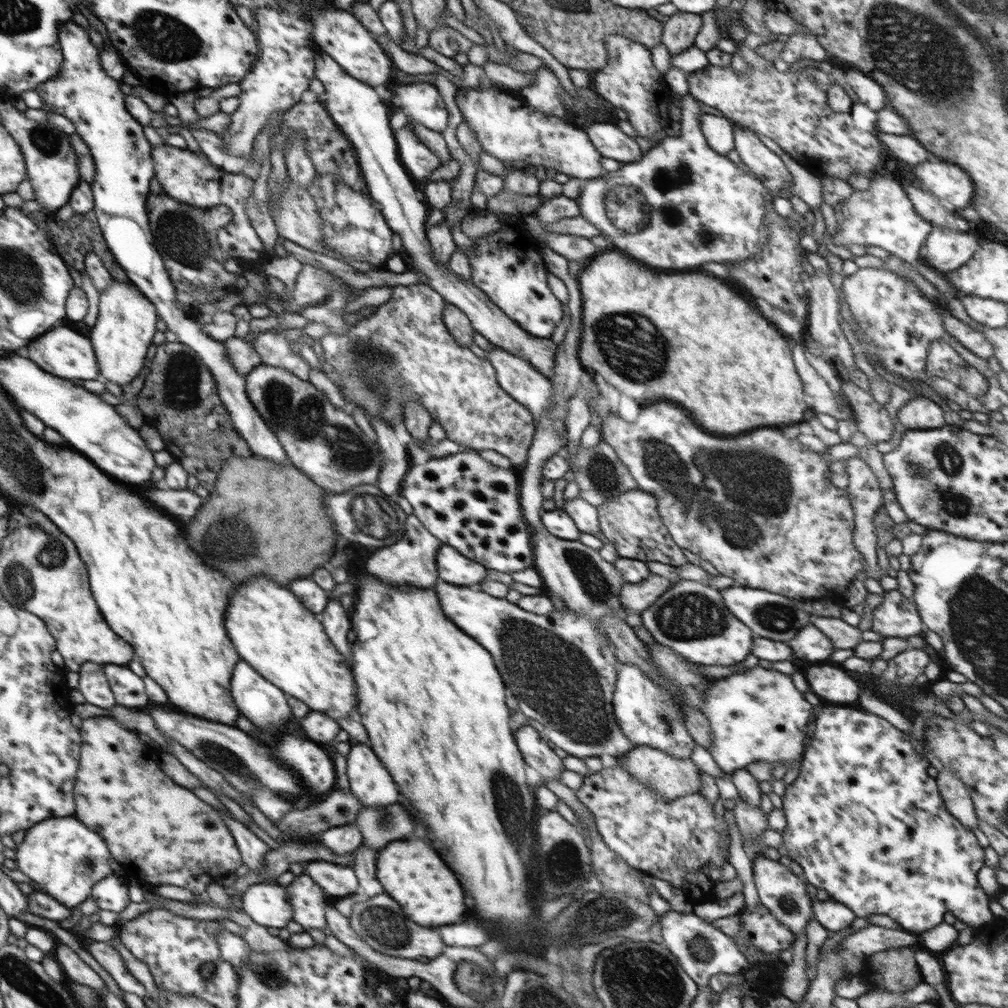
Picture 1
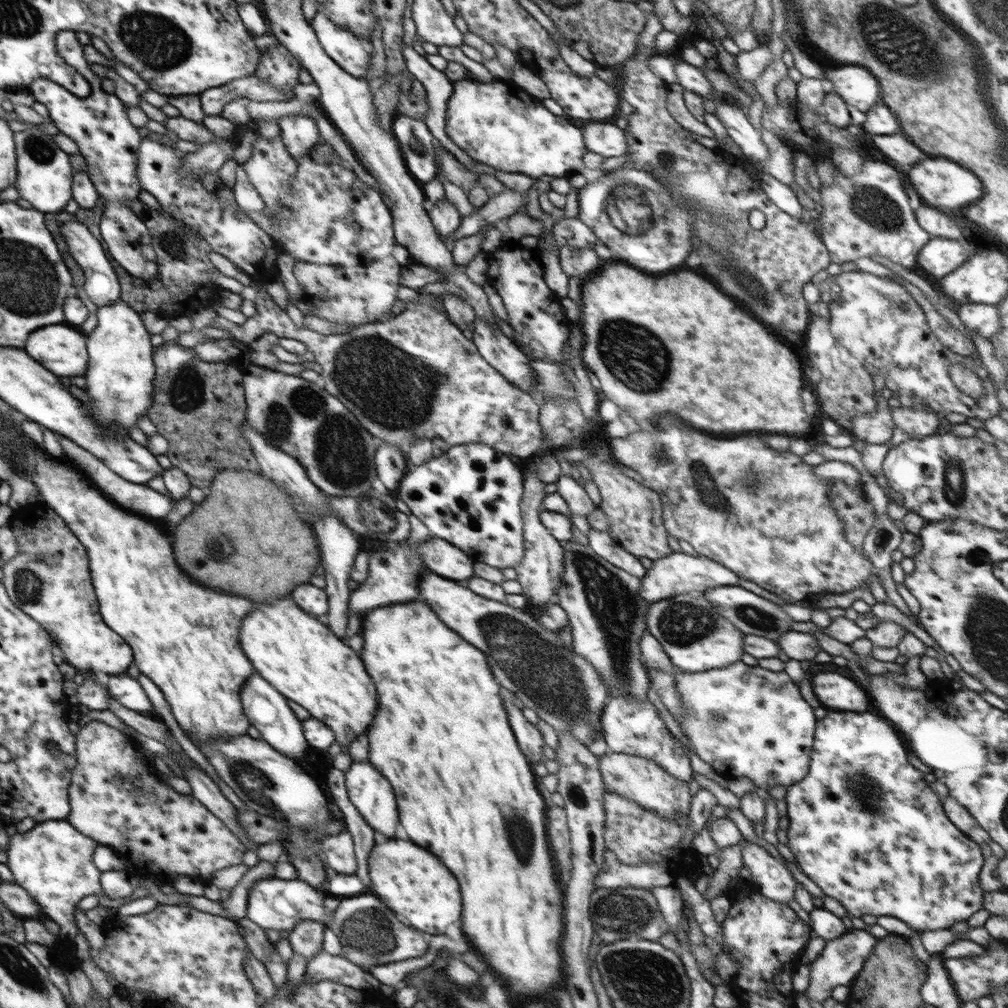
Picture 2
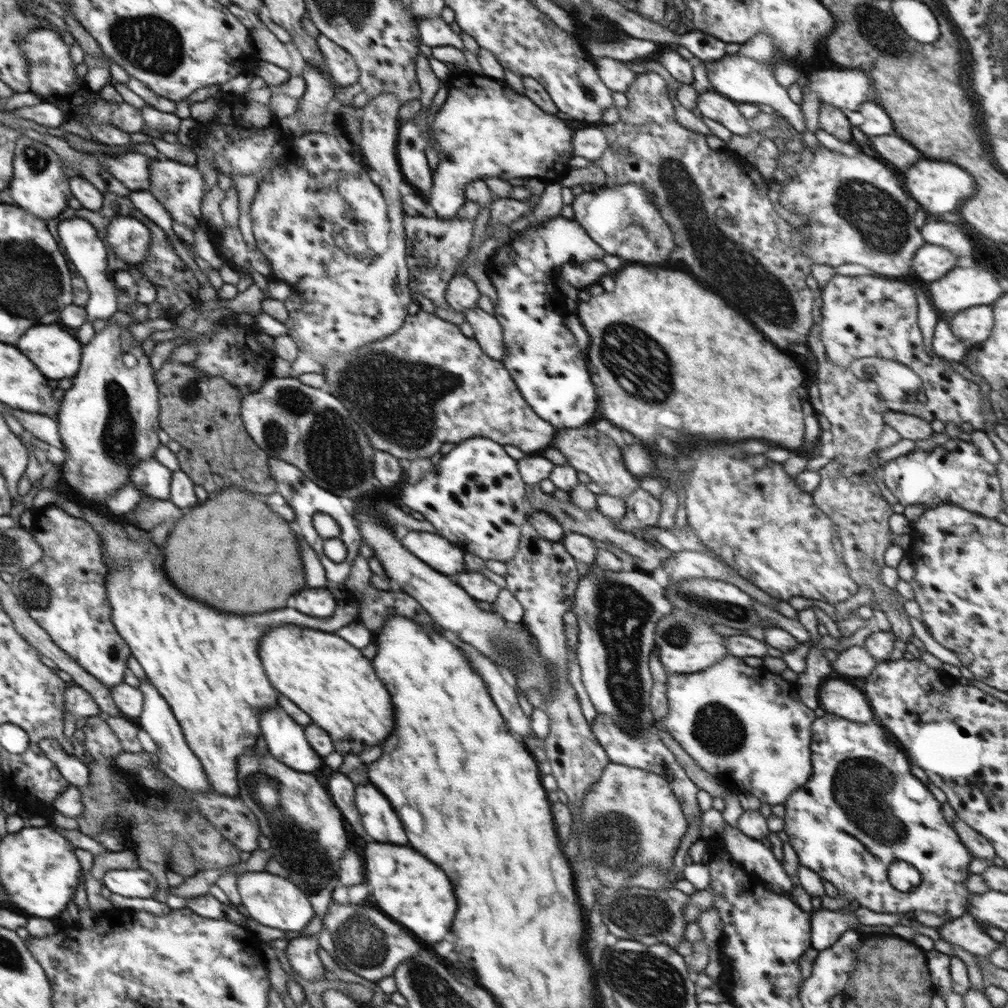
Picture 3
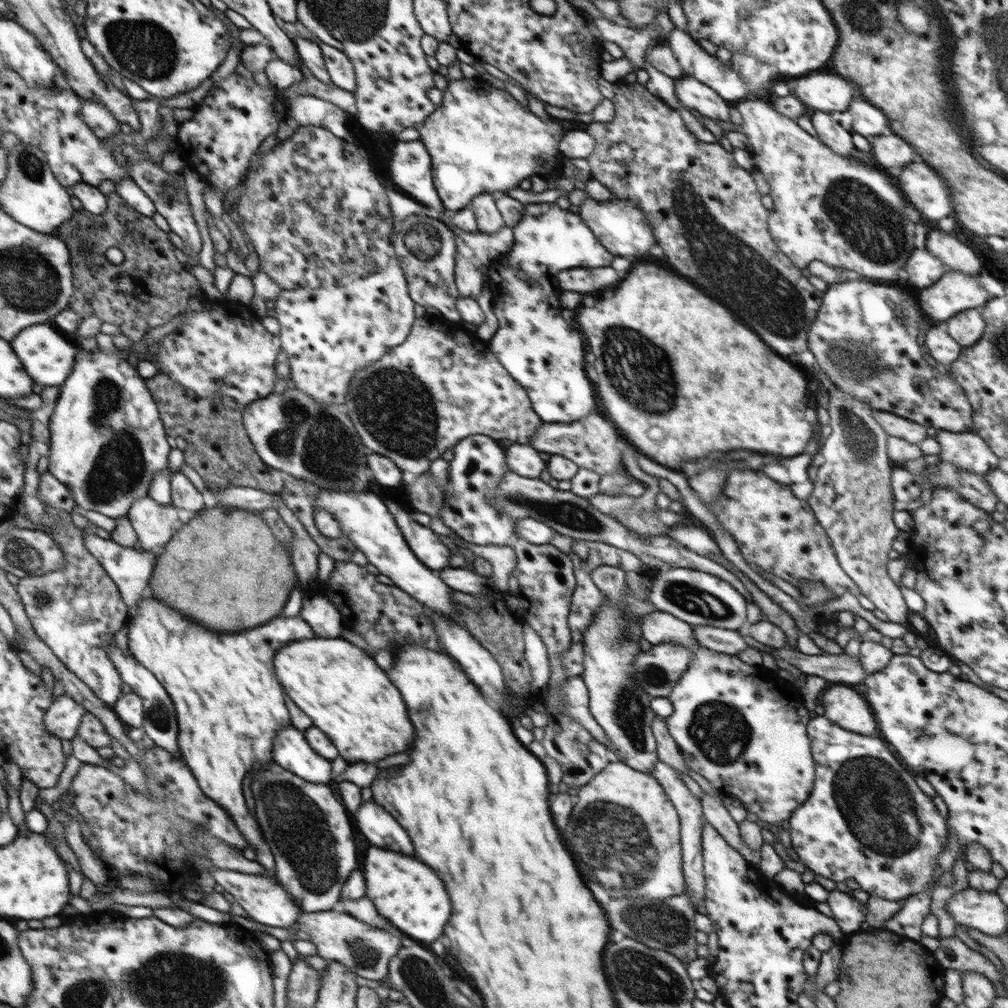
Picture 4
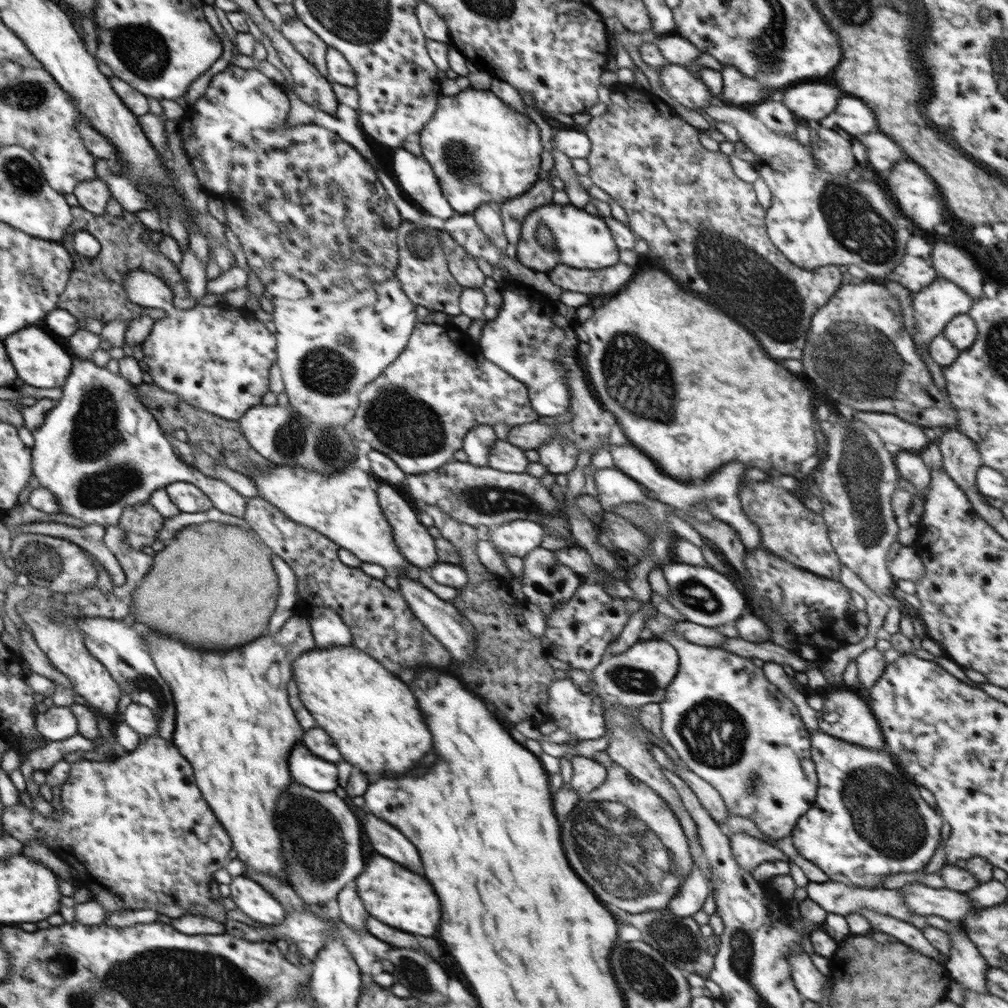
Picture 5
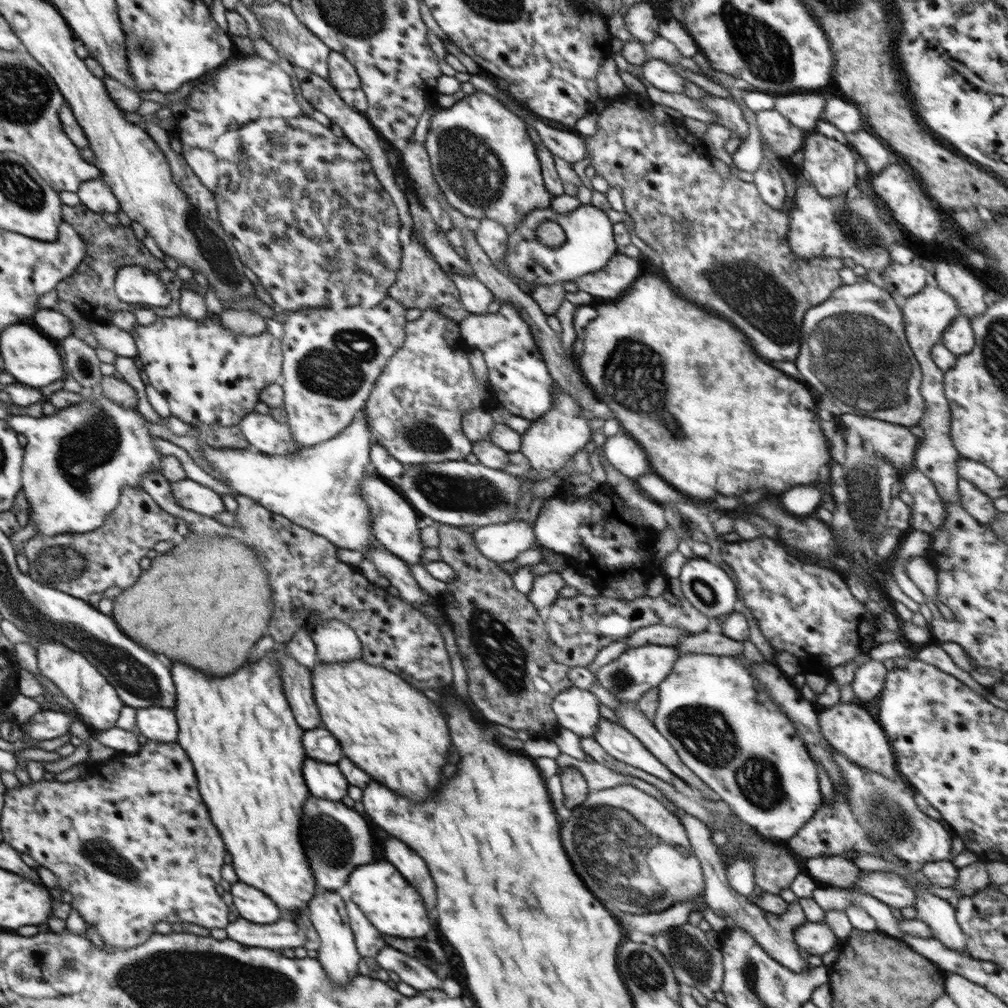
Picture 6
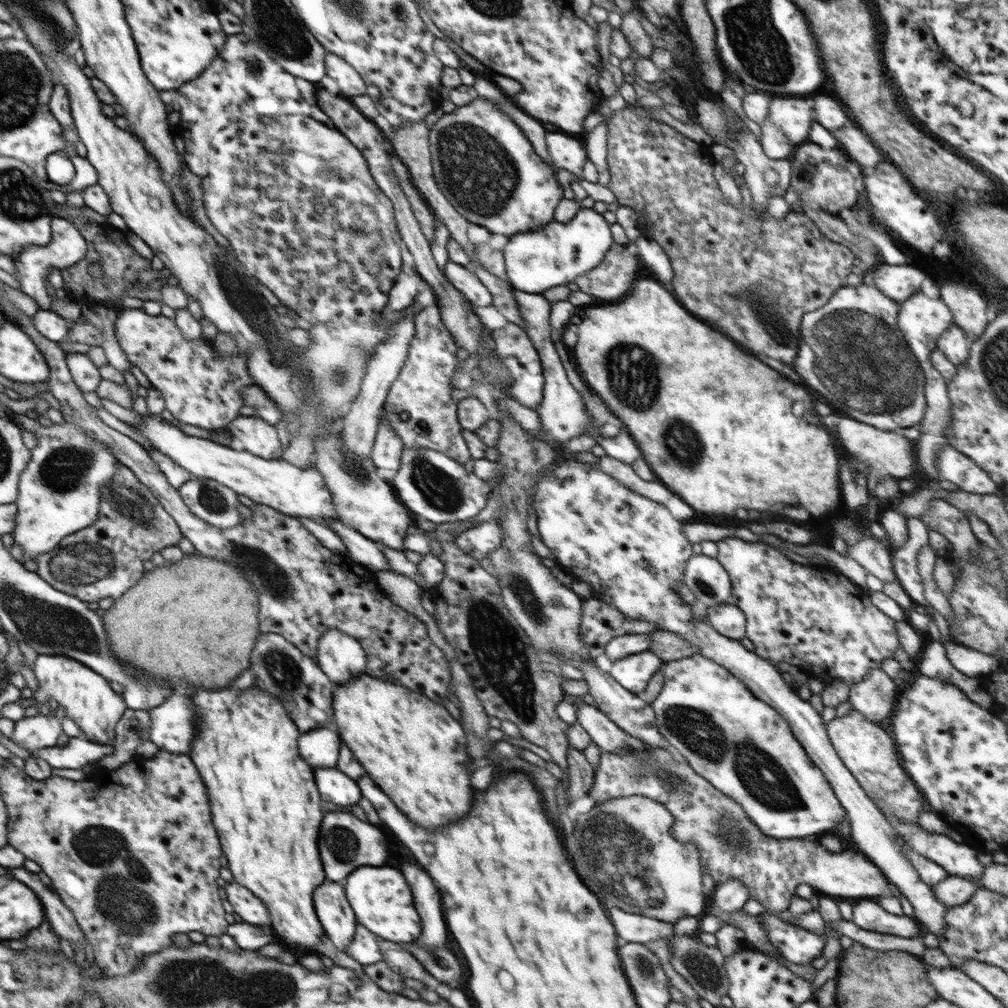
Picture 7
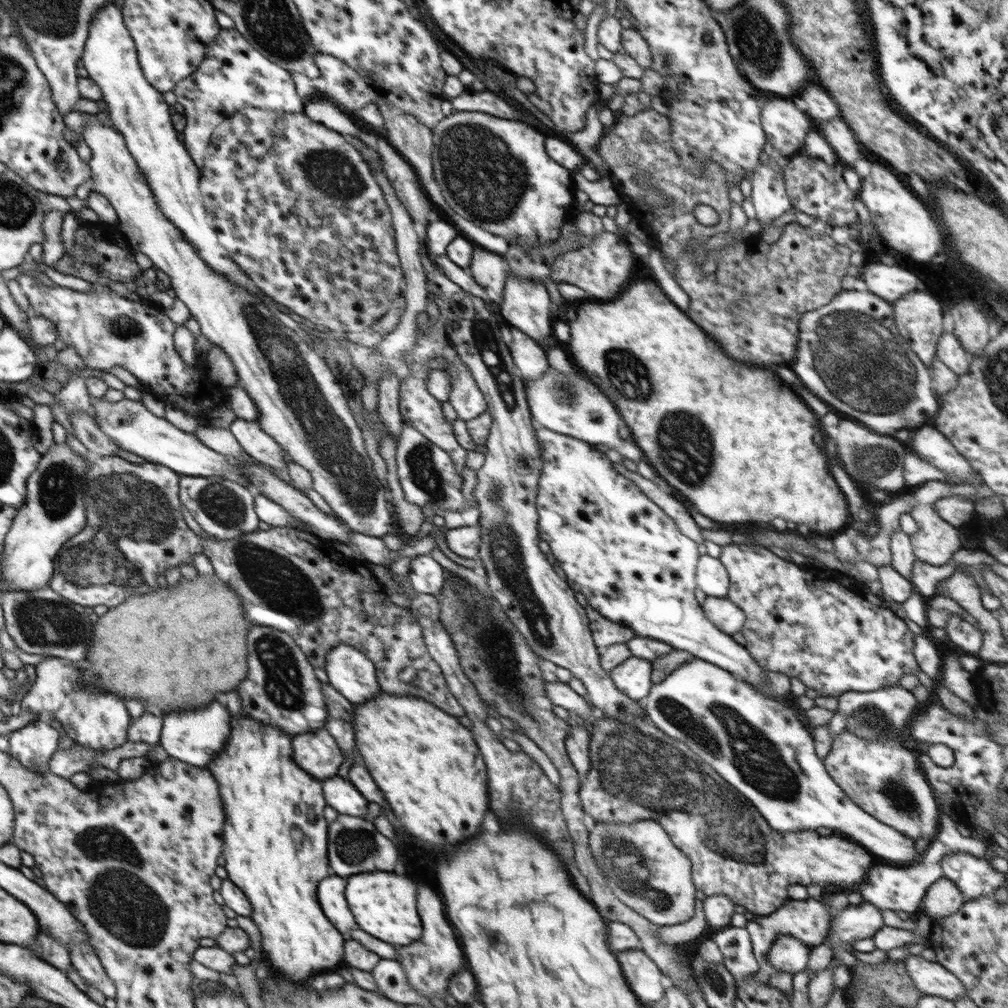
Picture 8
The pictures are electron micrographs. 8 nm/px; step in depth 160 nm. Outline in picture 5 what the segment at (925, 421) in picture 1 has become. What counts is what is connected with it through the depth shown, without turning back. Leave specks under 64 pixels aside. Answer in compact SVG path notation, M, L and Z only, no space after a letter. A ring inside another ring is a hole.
M856 412L856 418L876 430L882 442L896 444L900 450L920 452L930 443L922 431L923 427L906 422L894 414Z

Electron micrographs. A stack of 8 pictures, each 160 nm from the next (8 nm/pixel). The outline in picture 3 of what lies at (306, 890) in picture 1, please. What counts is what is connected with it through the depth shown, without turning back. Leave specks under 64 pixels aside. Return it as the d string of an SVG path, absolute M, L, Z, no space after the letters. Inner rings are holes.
M299 935L289 941L288 948L285 950L292 965L292 970L302 980L308 982L320 982L324 979L326 972L319 956L317 935Z

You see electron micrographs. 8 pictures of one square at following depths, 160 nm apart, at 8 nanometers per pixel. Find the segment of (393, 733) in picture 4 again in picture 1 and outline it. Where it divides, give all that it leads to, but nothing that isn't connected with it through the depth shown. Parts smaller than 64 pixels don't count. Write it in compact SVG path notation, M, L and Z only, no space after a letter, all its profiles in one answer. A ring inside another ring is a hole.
M256 578L236 590L234 598L230 598L230 606L232 608L226 610L226 630L244 662L248 662L260 676L278 686L282 692L305 702L311 710L324 713L336 721L351 716L358 702L356 688L352 686L351 666L338 654L320 620L316 620L317 617L300 604L297 596L266 578Z

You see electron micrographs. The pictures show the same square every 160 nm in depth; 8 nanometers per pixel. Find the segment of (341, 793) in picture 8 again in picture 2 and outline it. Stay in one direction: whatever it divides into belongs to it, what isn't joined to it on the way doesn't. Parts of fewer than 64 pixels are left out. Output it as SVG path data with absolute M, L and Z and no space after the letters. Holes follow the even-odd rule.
M254 674L244 684L244 688L242 688L242 706L244 706L244 712L250 720L250 724L260 732L261 739L276 748L276 751L287 756L287 758L292 758L292 760L300 760L300 758L304 758L306 748L311 750L303 733L303 721L294 716L286 698L280 692L276 692L262 676Z

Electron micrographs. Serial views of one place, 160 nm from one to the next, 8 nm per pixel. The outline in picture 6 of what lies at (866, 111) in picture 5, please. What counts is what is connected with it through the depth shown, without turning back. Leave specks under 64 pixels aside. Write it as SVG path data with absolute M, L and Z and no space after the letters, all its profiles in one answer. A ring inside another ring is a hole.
M830 98L824 105L820 120L831 122L842 132L858 132L862 130L864 115L857 105L850 101L840 100L840 98Z

